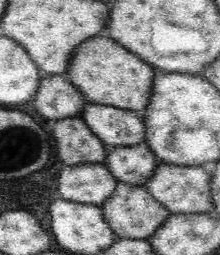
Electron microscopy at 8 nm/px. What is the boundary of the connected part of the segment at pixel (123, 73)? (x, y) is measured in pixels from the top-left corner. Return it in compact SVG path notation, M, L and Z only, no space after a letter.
M106 34L90 36L70 54L69 70L64 77L82 92L89 103L103 104L141 112L153 96L155 67L129 52Z

